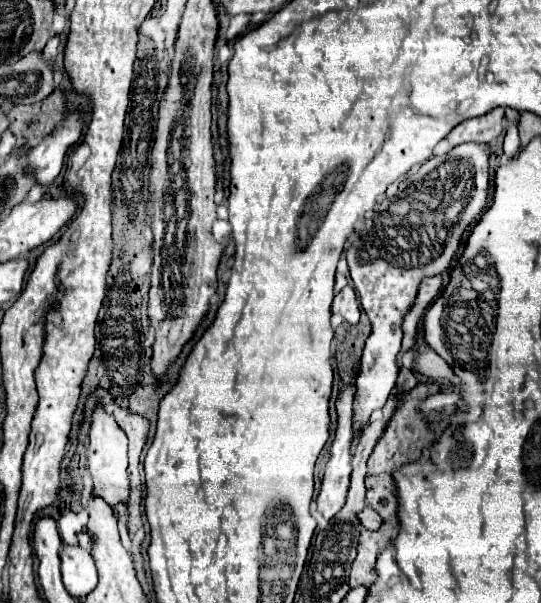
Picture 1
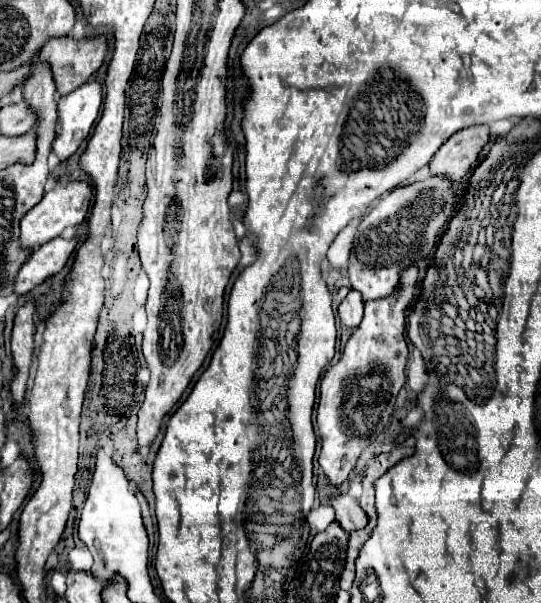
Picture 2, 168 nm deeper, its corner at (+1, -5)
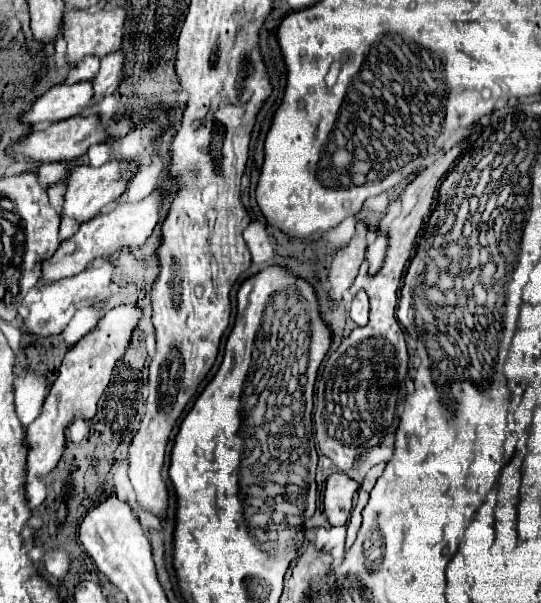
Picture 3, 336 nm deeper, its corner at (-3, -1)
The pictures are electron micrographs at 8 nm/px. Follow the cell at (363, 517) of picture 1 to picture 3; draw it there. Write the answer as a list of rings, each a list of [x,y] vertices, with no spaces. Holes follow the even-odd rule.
[[[331,473],[327,477],[325,493],[323,493],[323,513],[327,515],[331,525],[345,525],[351,513],[353,495],[359,485],[347,477],[345,473]]]

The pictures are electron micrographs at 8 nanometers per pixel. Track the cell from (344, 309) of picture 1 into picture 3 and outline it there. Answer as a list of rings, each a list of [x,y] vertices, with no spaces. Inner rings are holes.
[[[359,291],[351,303],[351,319],[357,325],[367,325],[367,321],[369,321],[369,297],[365,291]]]

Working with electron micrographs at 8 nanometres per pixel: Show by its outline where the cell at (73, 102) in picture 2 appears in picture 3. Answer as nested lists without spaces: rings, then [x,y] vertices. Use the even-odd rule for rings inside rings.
[[[117,51],[113,55],[105,55],[101,59],[101,69],[99,69],[97,77],[91,79],[93,89],[95,89],[95,101],[101,101],[103,97],[111,95],[125,77],[127,77],[127,73],[125,73],[123,53]]]

